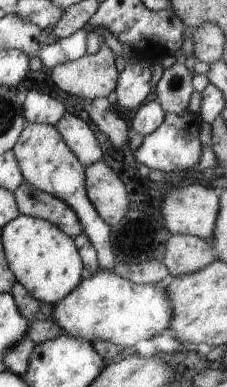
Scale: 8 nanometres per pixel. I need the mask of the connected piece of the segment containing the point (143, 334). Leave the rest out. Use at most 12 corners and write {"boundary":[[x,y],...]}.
{"boundary":[[113,270],[53,306],[67,336],[121,350],[175,318],[171,296]]}

